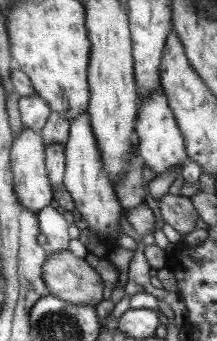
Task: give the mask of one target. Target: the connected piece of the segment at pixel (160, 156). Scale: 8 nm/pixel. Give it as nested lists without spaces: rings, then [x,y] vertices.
[[[158,89],[157,93],[152,93],[149,97],[140,101],[140,113],[138,113],[137,132],[138,145],[137,153],[144,159],[144,165],[152,168],[154,177],[162,175],[166,170],[174,170],[178,166],[183,166],[189,161],[185,136],[177,125],[176,115],[170,110],[169,99],[166,98],[163,89]]]

